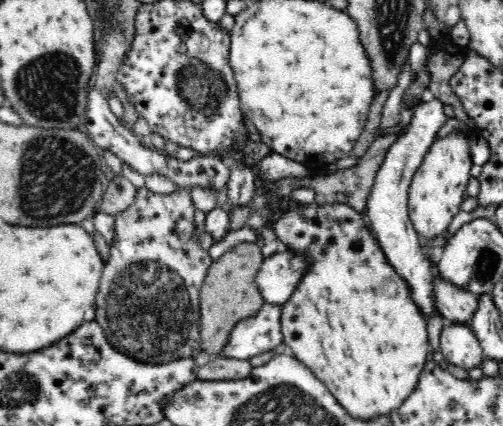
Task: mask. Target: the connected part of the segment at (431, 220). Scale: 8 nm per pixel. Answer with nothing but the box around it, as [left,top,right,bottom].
[408,130,472,240]

